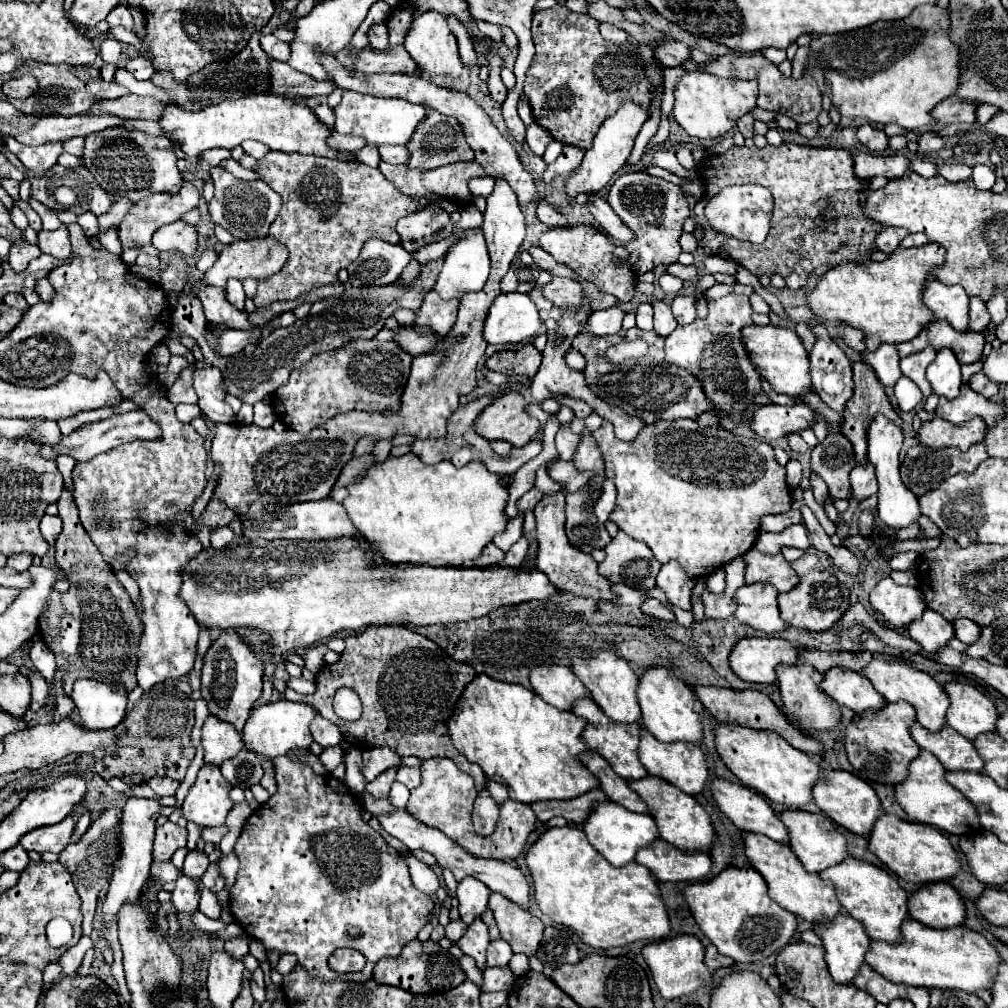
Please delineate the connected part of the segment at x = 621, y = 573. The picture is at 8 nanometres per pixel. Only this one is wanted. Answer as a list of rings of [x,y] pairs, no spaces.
[[[619,531],[617,537],[605,547],[605,561],[599,573],[609,583],[623,583],[635,589],[653,589],[661,563],[651,555],[651,549],[627,533]]]

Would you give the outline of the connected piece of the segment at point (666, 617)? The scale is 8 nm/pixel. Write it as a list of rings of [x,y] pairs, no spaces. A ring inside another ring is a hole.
[[[653,597],[645,599],[639,609],[641,609],[645,615],[653,615],[653,617],[659,617],[659,619],[663,619],[663,621],[673,621],[673,619],[675,619],[673,613],[671,613],[667,607],[663,607],[663,605],[661,605],[657,599],[653,599]]]

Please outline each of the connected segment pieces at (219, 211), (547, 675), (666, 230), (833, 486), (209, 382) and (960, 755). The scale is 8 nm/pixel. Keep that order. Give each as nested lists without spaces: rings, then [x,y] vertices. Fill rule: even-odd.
[[[213,167],[211,169],[211,179],[215,183],[215,197],[209,201],[209,215],[215,225],[221,225],[227,229],[235,239],[261,239],[269,233],[269,225],[277,217],[281,209],[281,197],[265,183],[265,181],[243,181],[225,171],[223,167]],[[249,185],[249,191],[245,189]],[[239,187],[239,193],[237,193]],[[229,197],[231,207],[229,207]]]
[[[561,665],[535,667],[535,671],[531,671],[531,687],[549,705],[563,711],[571,711],[579,699],[591,699],[589,689],[579,681],[571,667]]]
[[[641,171],[623,173],[615,179],[613,189],[607,195],[607,203],[635,235],[629,243],[619,243],[619,247],[625,247],[629,253],[639,255],[633,267],[635,275],[643,275],[657,265],[667,265],[677,261],[681,253],[679,237],[683,233],[683,223],[691,215],[691,209],[687,213],[687,197],[677,185],[667,183],[665,179],[659,177],[645,175]]]
[[[811,393],[803,401],[811,403],[811,407],[819,407],[819,415],[823,415],[823,419],[831,425],[831,433],[825,437],[825,441],[811,451],[811,471],[827,483],[829,495],[833,499],[847,499],[849,473],[857,461],[851,443],[839,433],[839,423],[843,421],[843,415],[829,409],[815,393]]]
[[[215,367],[207,369],[195,369],[195,383],[193,383],[197,395],[199,395],[199,407],[213,423],[233,423],[233,411],[223,401],[225,389],[221,383],[221,373]]]
[[[915,723],[911,727],[911,735],[915,743],[923,751],[933,753],[947,771],[983,771],[985,763],[975,745],[955,729],[945,727],[939,733],[929,733],[925,727]]]

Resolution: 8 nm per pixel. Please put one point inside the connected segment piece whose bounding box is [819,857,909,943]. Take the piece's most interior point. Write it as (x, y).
(869, 894)

